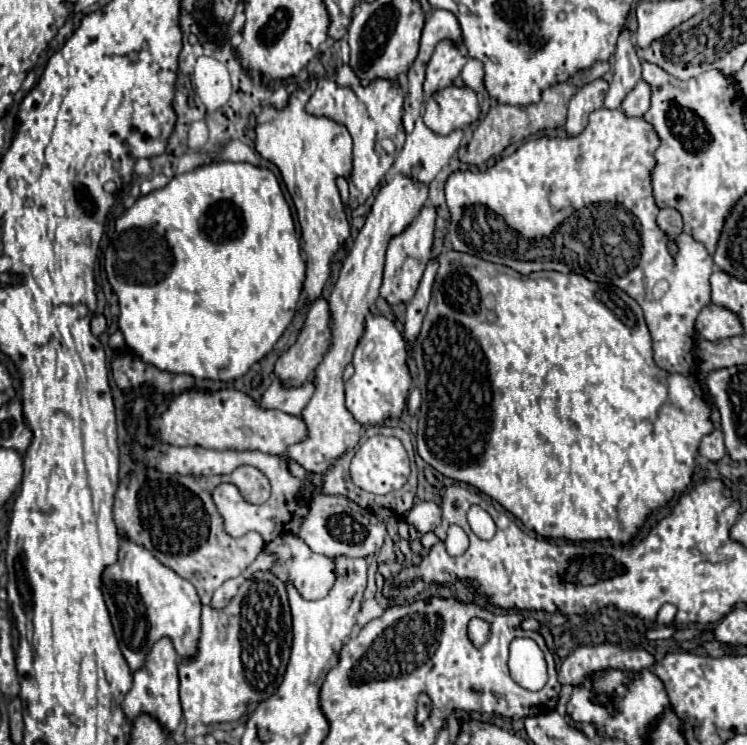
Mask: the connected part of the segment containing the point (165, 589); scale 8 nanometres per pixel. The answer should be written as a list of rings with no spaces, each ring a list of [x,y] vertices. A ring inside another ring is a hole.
[[[122,540],[118,562],[102,574],[102,592],[120,650],[132,672],[146,664],[152,644],[160,638],[170,638],[180,658],[192,658],[196,654],[200,638],[200,598],[190,582],[160,564],[146,548]]]

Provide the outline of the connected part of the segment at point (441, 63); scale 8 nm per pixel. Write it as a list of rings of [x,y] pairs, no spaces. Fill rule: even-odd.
[[[440,42],[426,66],[426,80],[424,80],[424,94],[430,96],[442,86],[450,86],[454,78],[460,74],[462,66],[466,64],[466,58],[460,54],[460,50],[452,42]]]

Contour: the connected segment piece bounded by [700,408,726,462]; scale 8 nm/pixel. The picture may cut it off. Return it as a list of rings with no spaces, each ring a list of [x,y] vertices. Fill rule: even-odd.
[[[716,408],[712,410],[712,422],[716,424],[716,430],[714,430],[712,434],[704,436],[704,440],[702,440],[702,444],[700,444],[700,454],[706,456],[708,460],[716,462],[716,460],[720,460],[720,458],[726,454],[724,436],[722,436],[722,432],[720,432],[720,414],[718,414]]]

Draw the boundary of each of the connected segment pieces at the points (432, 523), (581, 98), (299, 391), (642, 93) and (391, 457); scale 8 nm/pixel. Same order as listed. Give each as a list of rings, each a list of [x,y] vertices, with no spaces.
[[[416,502],[408,512],[406,512],[406,524],[414,526],[420,534],[432,532],[440,524],[440,508],[434,502]]]
[[[594,80],[578,90],[578,94],[570,100],[570,106],[568,106],[568,118],[564,126],[568,136],[578,136],[586,128],[590,112],[602,108],[606,90],[608,90],[608,84],[604,80]]]
[[[278,378],[272,382],[272,386],[264,392],[262,396],[262,408],[272,408],[272,410],[282,410],[294,416],[300,416],[304,406],[314,394],[314,382],[308,380],[302,386],[282,386]]]
[[[640,80],[632,92],[624,98],[622,110],[626,116],[644,116],[644,112],[650,108],[650,86],[648,82]]]
[[[372,436],[368,438],[356,456],[352,458],[350,466],[352,480],[358,488],[372,492],[372,494],[388,494],[392,490],[398,490],[406,484],[410,476],[410,464],[408,464],[408,454],[398,438],[386,438],[386,436]]]

